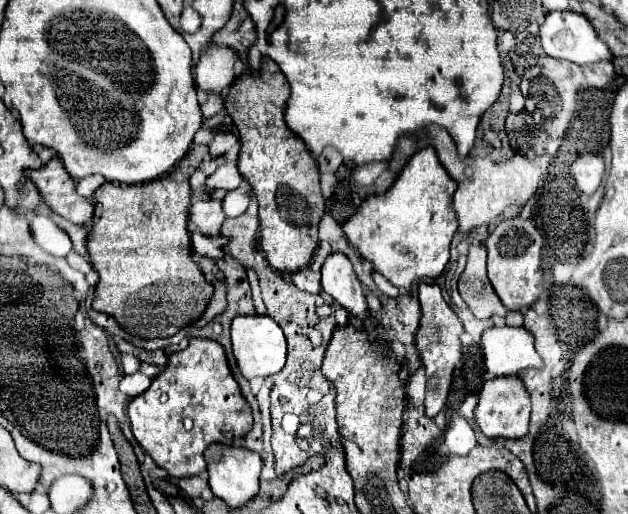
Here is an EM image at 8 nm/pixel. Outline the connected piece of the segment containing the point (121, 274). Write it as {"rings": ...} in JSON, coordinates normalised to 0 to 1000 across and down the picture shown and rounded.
{"rings":[[[320,288],[304,292],[263,346],[250,346],[231,358],[180,358],[167,354],[148,377],[154,397],[154,424],[148,428],[145,459],[145,514],[158,533],[151,556],[148,603],[167,607],[186,623],[186,630],[209,654],[218,658],[269,658],[288,638],[307,630],[330,599],[339,556],[326,549],[317,518],[307,510],[304,471],[301,471],[301,342],[314,331],[323,311]]]}

